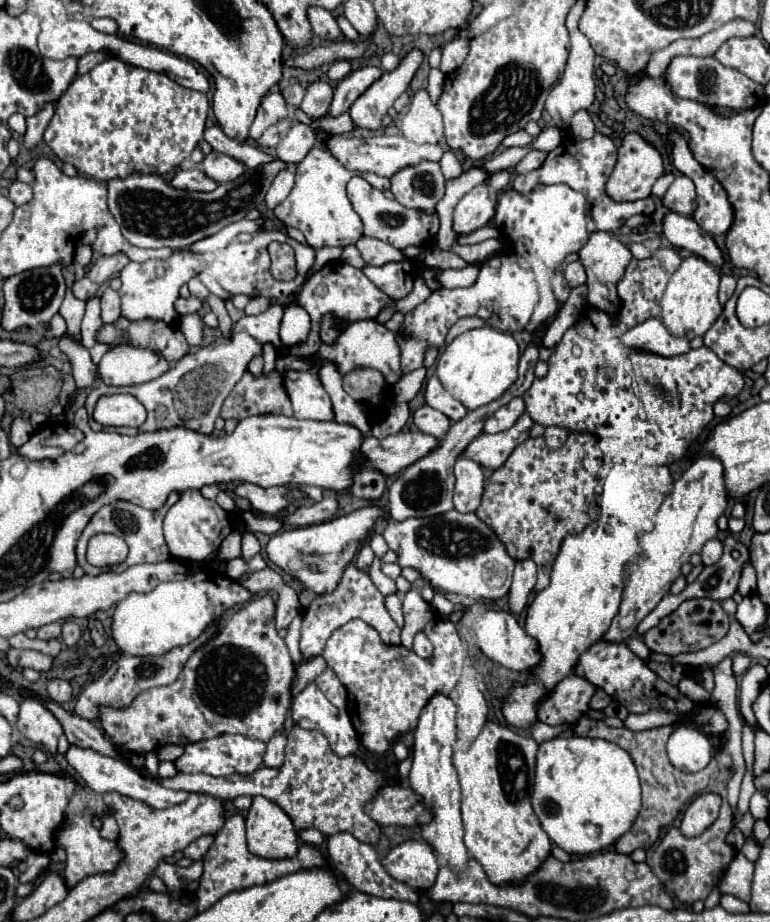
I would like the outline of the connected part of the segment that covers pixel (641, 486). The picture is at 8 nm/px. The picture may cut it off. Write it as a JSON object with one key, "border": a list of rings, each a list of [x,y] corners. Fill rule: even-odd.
{"border":[[[653,257],[649,259],[633,259],[619,281],[619,297],[623,299],[623,311],[619,313],[619,321],[613,321],[609,315],[603,315],[586,306],[578,321],[573,327],[567,330],[563,339],[557,345],[556,350],[548,360],[548,373],[543,378],[535,378],[531,389],[523,395],[527,411],[535,423],[541,423],[543,427],[557,425],[570,432],[583,432],[595,435],[599,446],[603,452],[603,487],[601,495],[597,497],[597,521],[619,521],[621,525],[635,526],[638,538],[643,533],[653,531],[655,527],[655,513],[659,511],[662,499],[657,500],[651,496],[653,489],[660,492],[657,487],[653,487],[651,479],[648,478],[648,465],[660,466],[671,465],[678,460],[682,460],[693,441],[703,433],[703,429],[713,421],[713,403],[719,401],[721,397],[737,395],[743,389],[743,375],[723,363],[711,349],[699,347],[691,349],[685,355],[677,355],[673,359],[661,357],[653,353],[643,353],[639,349],[627,349],[619,345],[619,335],[623,331],[639,325],[641,321],[651,319],[653,315],[659,315],[659,303],[663,297],[663,291],[667,287],[669,273],[663,271],[661,263]]]}

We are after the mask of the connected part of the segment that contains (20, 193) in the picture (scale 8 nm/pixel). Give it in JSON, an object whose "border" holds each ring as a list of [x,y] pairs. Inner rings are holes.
{"border":[[[13,181],[13,185],[9,187],[9,199],[11,199],[15,205],[25,205],[31,197],[33,197],[31,187],[25,185],[25,183],[21,183],[21,181]]]}

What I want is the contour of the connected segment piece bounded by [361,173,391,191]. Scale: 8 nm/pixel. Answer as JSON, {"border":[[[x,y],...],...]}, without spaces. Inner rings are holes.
{"border":[[[361,173],[361,177],[365,179],[365,181],[369,181],[375,189],[381,189],[381,191],[385,191],[385,189],[389,189],[389,179],[385,179],[385,177],[379,177],[379,175],[375,175],[375,173]]]}

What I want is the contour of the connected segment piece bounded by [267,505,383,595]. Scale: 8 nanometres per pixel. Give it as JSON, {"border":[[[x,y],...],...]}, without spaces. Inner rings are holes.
{"border":[[[371,505],[371,507],[361,507],[349,515],[335,517],[325,523],[275,533],[267,543],[269,561],[275,563],[279,569],[283,569],[287,575],[299,579],[309,591],[317,595],[333,593],[339,579],[343,577],[345,567],[353,561],[359,543],[363,543],[369,537],[375,521],[381,517],[383,517],[383,507]]]}

